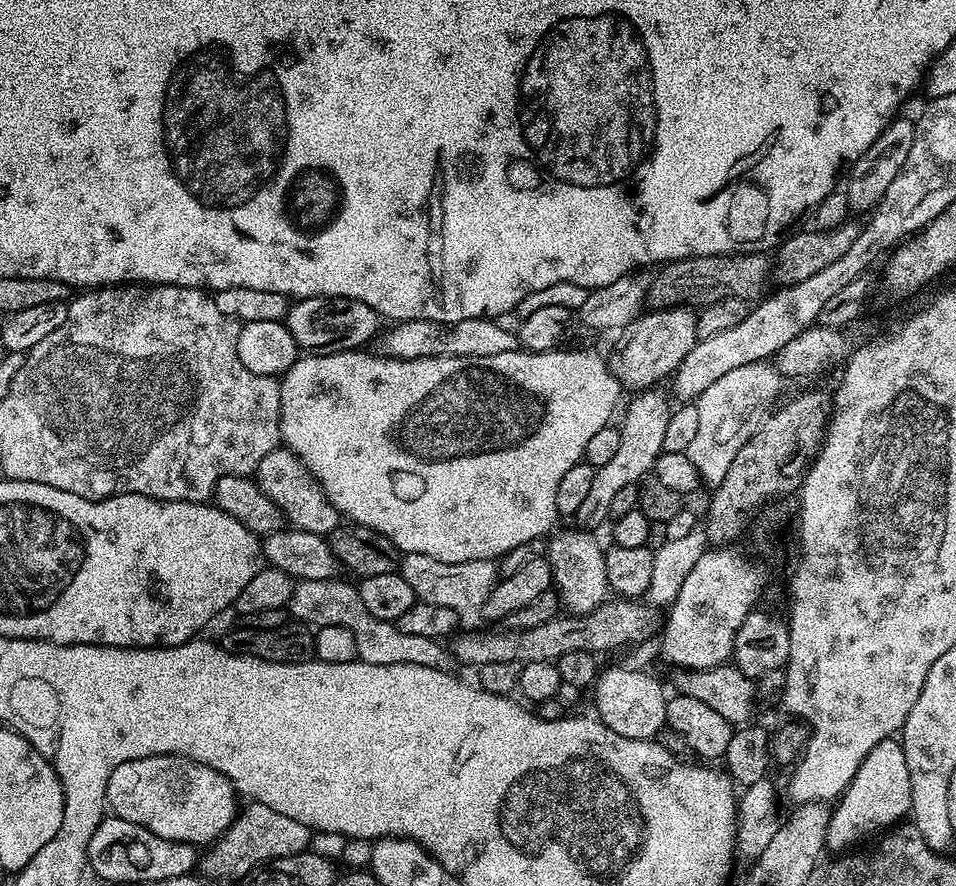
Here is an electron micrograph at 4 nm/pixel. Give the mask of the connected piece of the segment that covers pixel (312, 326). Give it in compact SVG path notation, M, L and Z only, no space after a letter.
M306 296L297 299L289 307L286 323L301 353L329 356L335 352L363 349L367 345L364 343L381 331L382 317L373 308L366 306L366 302L358 302L354 298Z

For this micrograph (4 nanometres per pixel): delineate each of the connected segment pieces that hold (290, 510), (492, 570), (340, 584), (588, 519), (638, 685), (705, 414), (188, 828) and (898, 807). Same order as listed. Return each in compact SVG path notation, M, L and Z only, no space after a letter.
M281 446L266 454L266 458L258 462L254 479L262 494L266 494L266 498L270 498L283 510L285 521L291 527L323 537L341 527L340 511L328 501L326 494L320 489L320 484L309 474L308 467L290 449Z
M405 552L400 557L399 573L414 589L417 601L430 606L450 606L450 610L467 614L471 608L483 609L490 590L494 590L498 579L496 560L471 560L470 562L442 562L426 554Z
M342 578L335 580L302 580L293 587L287 606L293 621L321 628L322 626L346 626L358 642L358 657L363 663L390 666L391 664L417 664L438 668L447 665L449 653L442 649L441 641L421 638L414 634L402 634L395 624L382 622L362 606L357 585L346 584Z
M653 386L647 390L640 390L628 404L628 409L624 412L624 421L618 424L621 434L621 446L614 453L614 458L610 459L606 465L596 469L594 483L588 491L586 502L582 502L578 513L579 527L584 530L596 530L604 519L609 519L610 502L616 497L618 490L622 486L631 484L639 485L655 469L656 459L663 452L663 442L665 441L665 431L672 423L674 409L668 405L668 396L664 392L659 392L659 387Z
M614 666L603 669L597 677L592 694L597 717L616 734L635 740L651 740L666 726L667 694L652 676L640 671Z
M777 367L772 372L732 370L711 383L704 393L695 398L696 430L694 438L688 440L686 451L690 462L694 462L701 481L705 485L709 484L709 489L714 490L724 481L726 470L730 470L730 462L734 462L738 450L746 446L746 442L756 433L764 417L769 415L770 409L781 399L780 383L782 377Z
M147 756L130 762L122 762L110 774L108 779L108 791L106 804L110 807L111 815L122 818L126 822L134 822L154 834L158 838L177 840L197 846L207 846L223 836L224 831L232 827L233 820L238 815L236 800L238 793L229 777L224 776L218 770L206 766L197 760L191 760L188 756Z
M899 739L883 740L881 744L874 746L874 750L870 750L870 754L866 754L862 766L858 766L858 774L854 774L847 790L835 801L832 818L828 823L827 847L833 848L836 851L833 853L836 854L855 849L859 840L872 835L875 837L891 829L897 822L903 821L900 819L903 816L905 819L911 810L910 770L906 770L904 747Z

